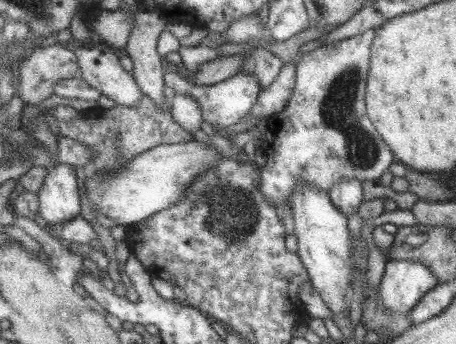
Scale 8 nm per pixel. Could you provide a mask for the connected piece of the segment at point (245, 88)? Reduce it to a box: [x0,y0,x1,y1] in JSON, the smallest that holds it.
[162,69,260,129]

